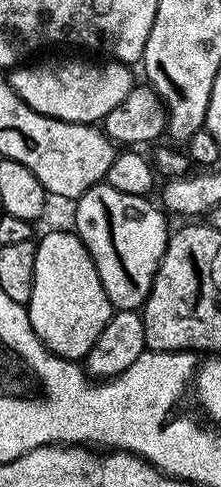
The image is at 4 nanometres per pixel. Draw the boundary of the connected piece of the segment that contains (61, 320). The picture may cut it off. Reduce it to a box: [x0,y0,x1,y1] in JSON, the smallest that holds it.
[28,229,112,359]

